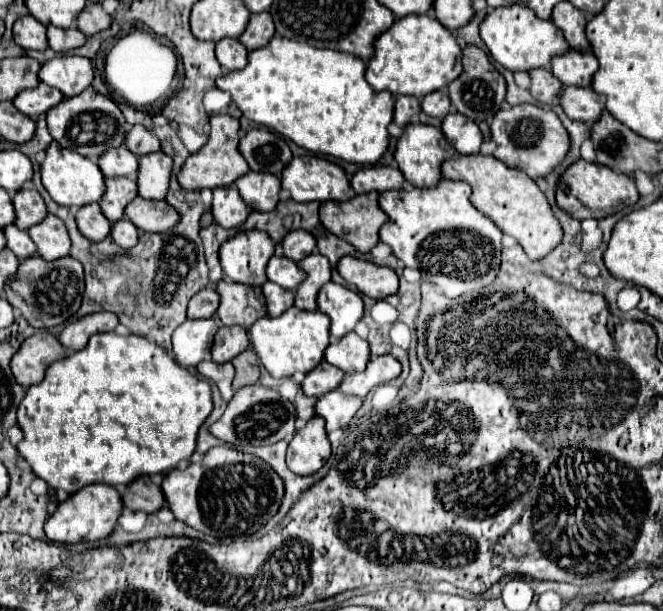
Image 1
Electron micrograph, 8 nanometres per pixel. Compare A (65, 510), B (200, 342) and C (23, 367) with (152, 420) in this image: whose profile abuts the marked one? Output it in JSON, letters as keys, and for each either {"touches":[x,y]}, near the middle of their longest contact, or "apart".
{"A":{"touches":[92,484]},"B":{"touches":[179,363]},"C":{"touches":[45,371]}}

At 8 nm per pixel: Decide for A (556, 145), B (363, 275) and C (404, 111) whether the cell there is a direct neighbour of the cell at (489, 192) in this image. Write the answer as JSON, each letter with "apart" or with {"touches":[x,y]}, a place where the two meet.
{"A":{"touches":[513,168]},"B":"apart","C":"apart"}

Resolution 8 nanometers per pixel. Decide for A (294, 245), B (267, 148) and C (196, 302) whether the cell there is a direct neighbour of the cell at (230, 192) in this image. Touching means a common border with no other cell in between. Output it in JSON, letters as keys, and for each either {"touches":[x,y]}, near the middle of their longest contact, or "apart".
{"A":"apart","B":"apart","C":"apart"}

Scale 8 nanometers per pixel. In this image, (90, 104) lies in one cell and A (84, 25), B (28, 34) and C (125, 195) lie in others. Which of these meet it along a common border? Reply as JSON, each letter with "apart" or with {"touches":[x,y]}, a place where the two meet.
{"A":"apart","B":"apart","C":"apart"}

